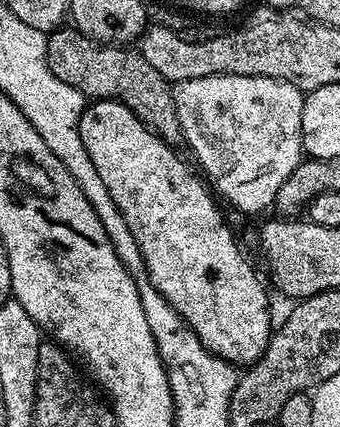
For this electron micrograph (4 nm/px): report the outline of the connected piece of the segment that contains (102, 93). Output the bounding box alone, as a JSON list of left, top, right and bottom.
[46,26,187,152]

